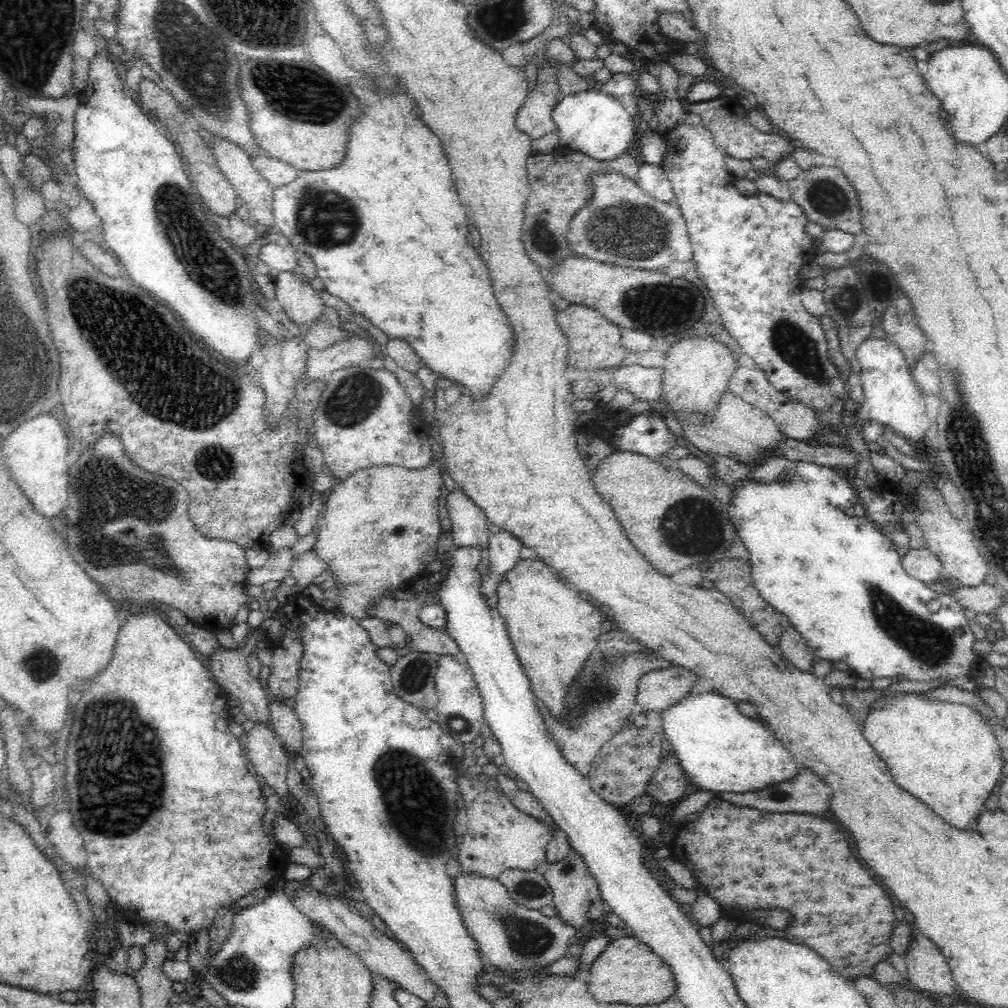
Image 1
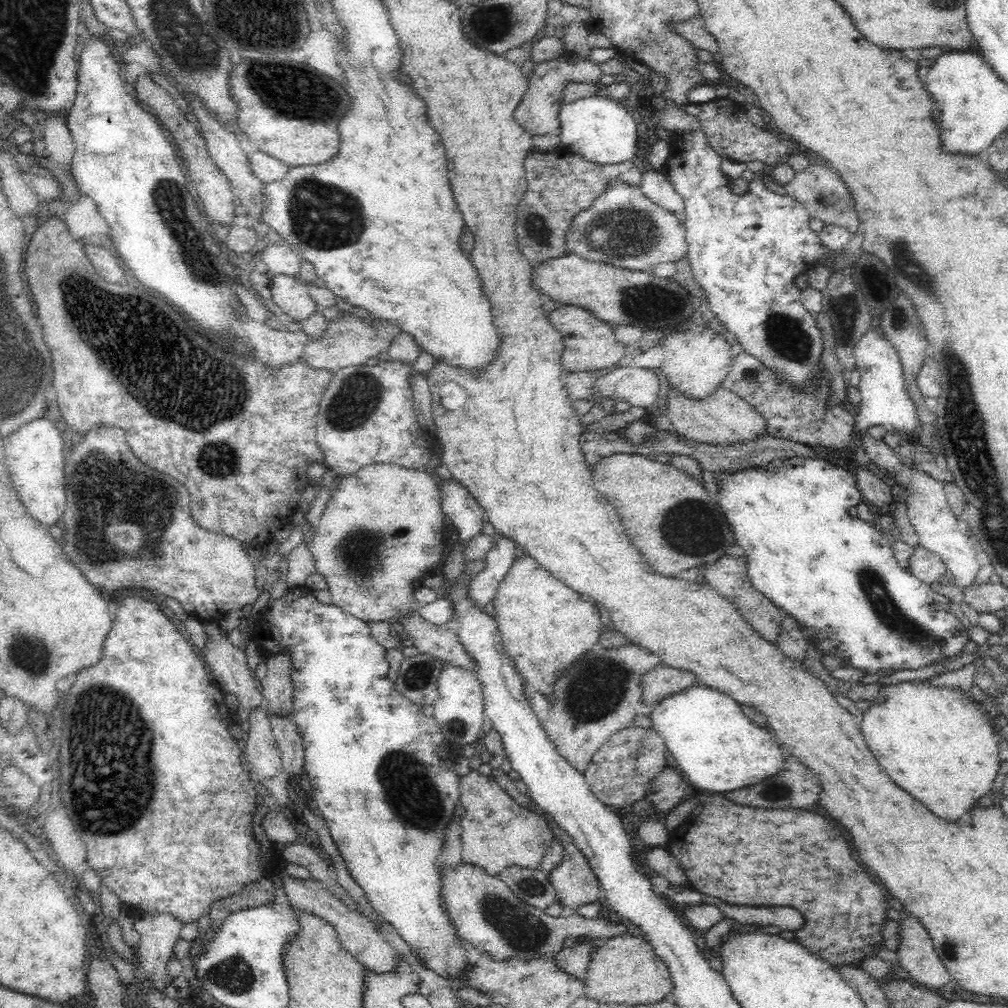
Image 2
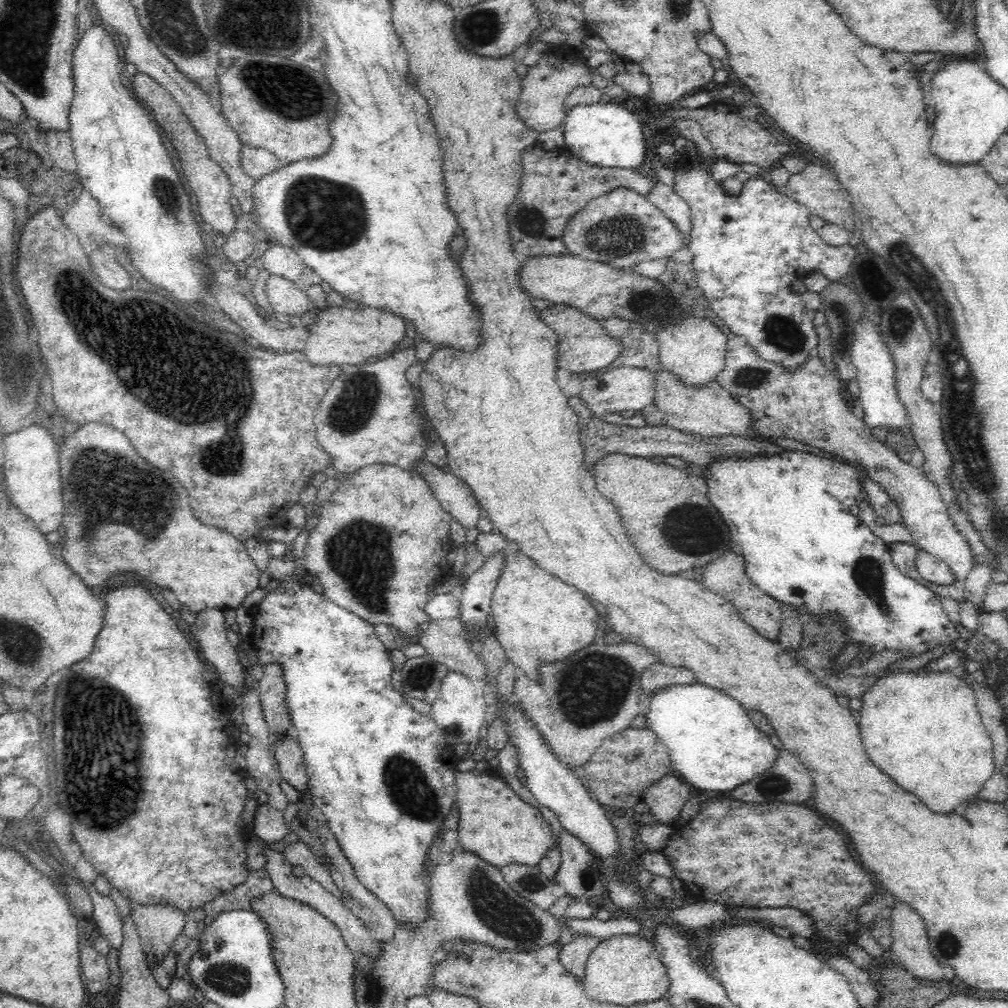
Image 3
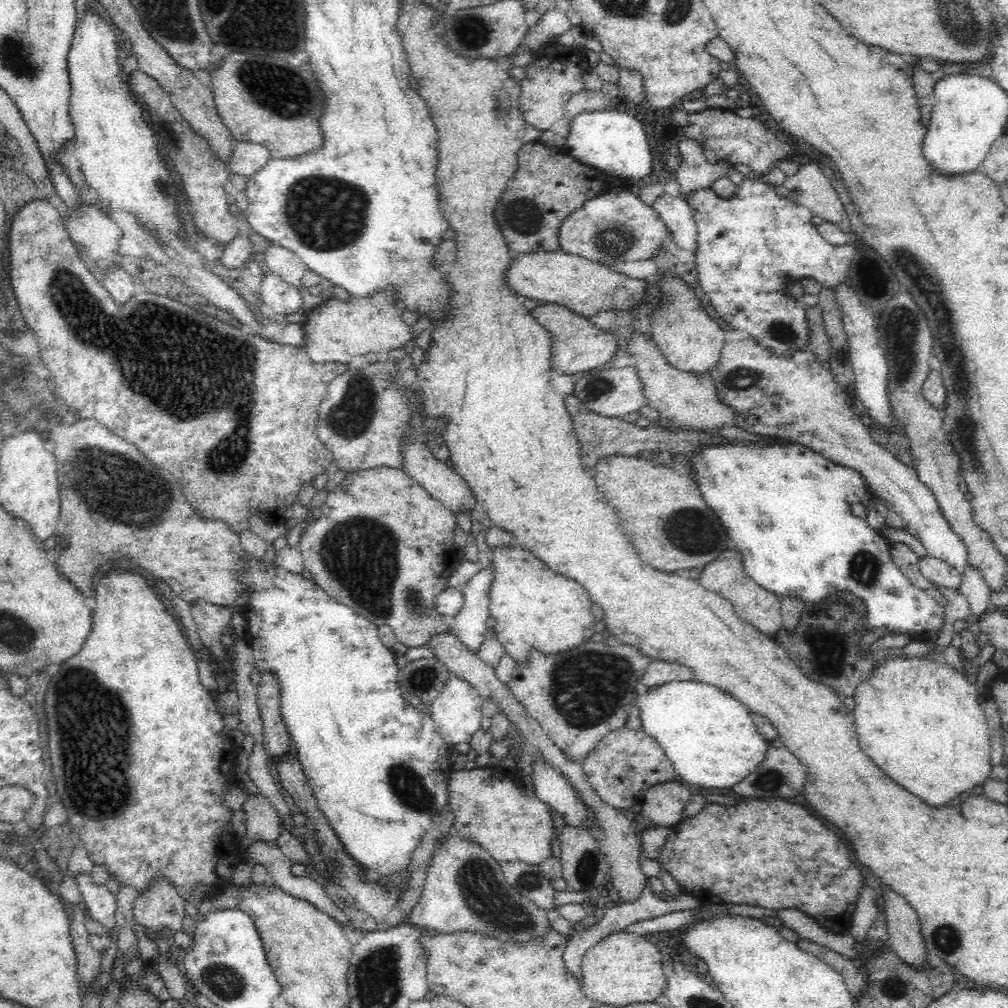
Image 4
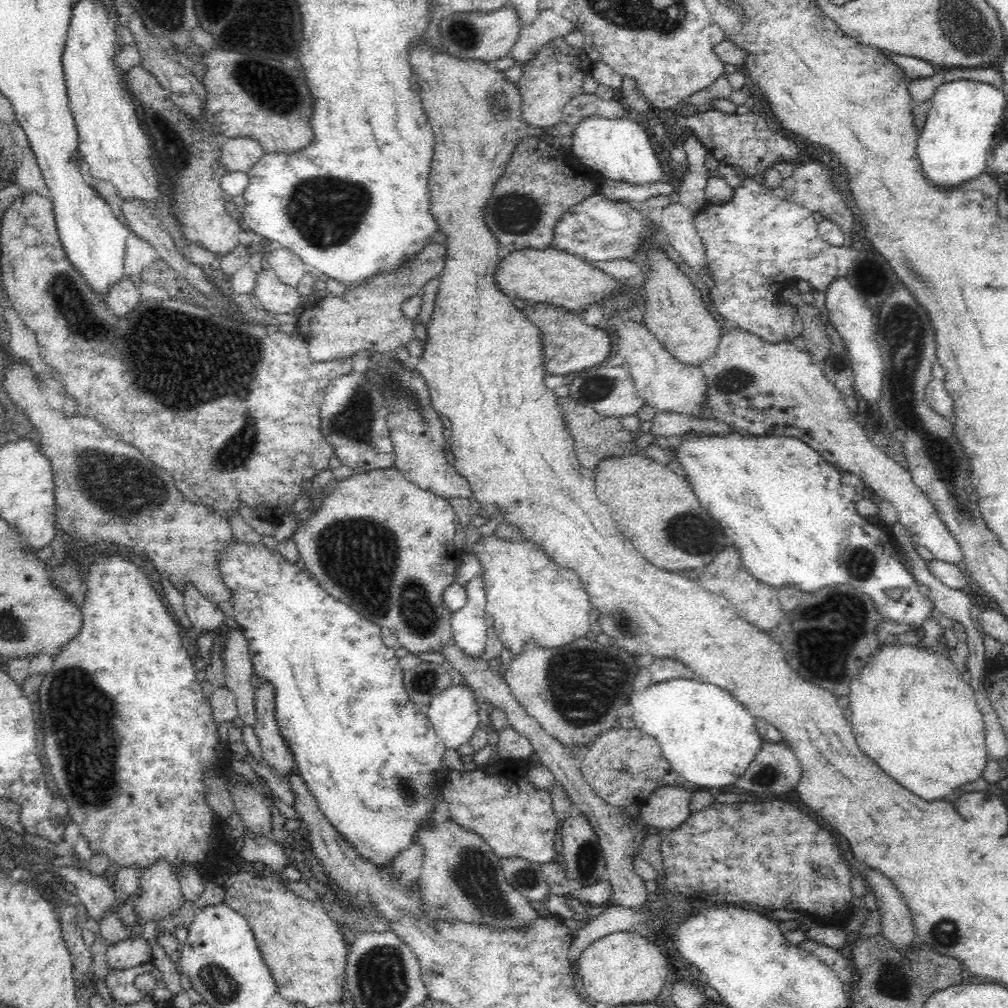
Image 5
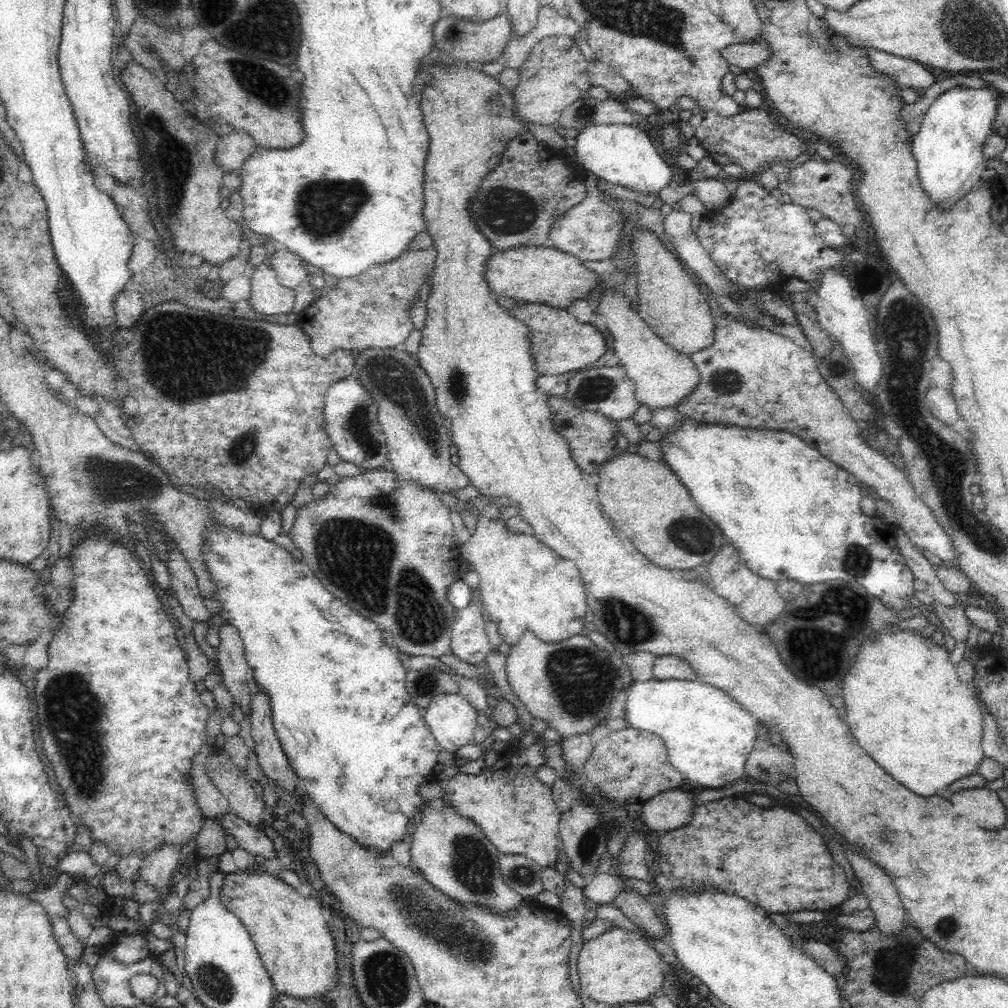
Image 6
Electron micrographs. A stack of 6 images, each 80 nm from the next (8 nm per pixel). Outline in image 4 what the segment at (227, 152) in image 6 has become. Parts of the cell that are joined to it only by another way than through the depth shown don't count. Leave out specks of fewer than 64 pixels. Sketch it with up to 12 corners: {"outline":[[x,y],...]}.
{"outline":[[237,142],[229,170],[255,175],[272,160],[260,144]]}

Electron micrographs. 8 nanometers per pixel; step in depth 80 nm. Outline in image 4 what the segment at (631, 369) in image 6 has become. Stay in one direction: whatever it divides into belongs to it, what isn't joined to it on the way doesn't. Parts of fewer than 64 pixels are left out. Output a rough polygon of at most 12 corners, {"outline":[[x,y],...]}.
{"outline":[[635,333],[629,355],[648,406],[670,426],[708,434],[739,426],[711,376],[670,366]]}

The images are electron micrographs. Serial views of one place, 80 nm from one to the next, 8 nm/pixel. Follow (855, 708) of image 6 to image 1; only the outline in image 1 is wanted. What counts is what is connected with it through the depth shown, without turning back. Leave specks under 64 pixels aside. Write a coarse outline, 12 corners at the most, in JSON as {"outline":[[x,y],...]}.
{"outline":[[899,693],[862,729],[896,784],[977,824],[1006,763],[973,707]]}

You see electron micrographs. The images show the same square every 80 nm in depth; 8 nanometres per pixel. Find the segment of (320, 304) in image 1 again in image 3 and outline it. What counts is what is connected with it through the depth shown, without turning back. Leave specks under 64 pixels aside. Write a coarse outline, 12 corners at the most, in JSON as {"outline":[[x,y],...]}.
{"outline":[[270,275],[270,310],[295,322],[314,306],[299,282]]}

